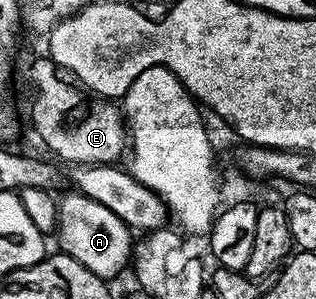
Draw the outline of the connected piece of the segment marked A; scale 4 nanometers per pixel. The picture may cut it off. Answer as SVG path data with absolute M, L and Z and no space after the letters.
M70 191L64 197L60 196L57 201L59 209L59 223L57 226L58 248L69 254L77 263L89 267L93 275L104 279L112 279L123 268L128 268L133 257L133 233L127 228L127 224L109 207L101 207L93 199L78 191Z

